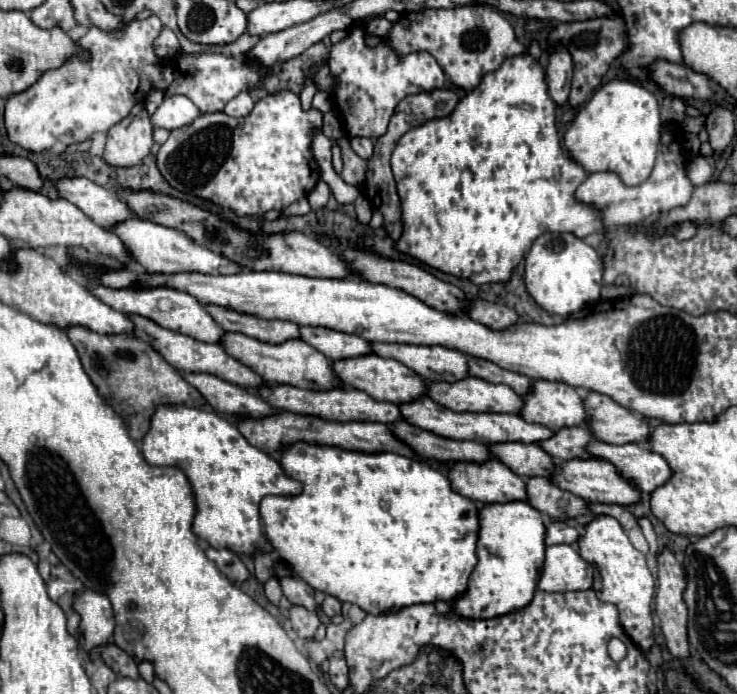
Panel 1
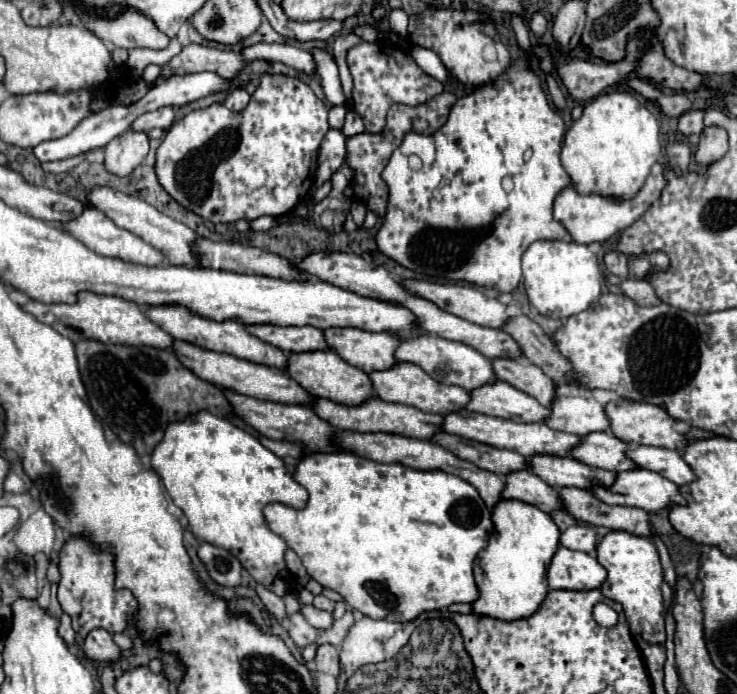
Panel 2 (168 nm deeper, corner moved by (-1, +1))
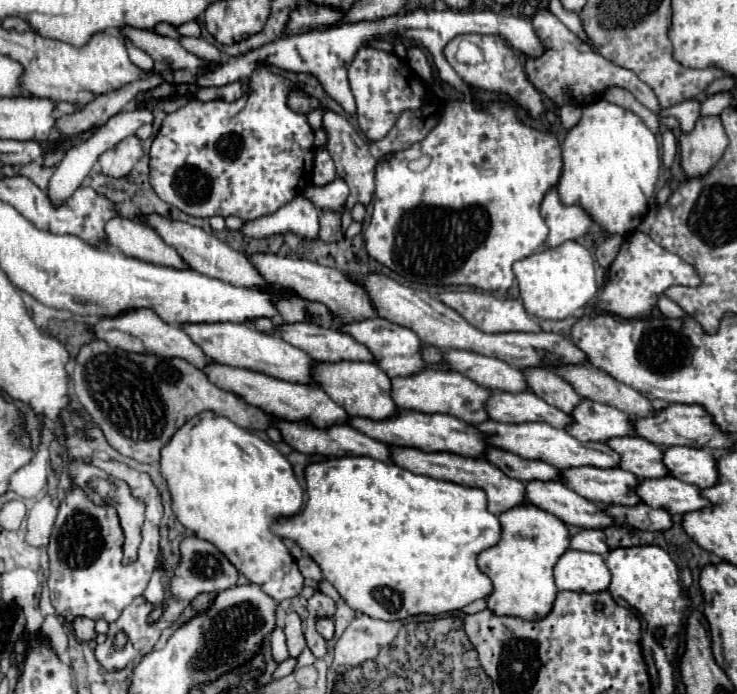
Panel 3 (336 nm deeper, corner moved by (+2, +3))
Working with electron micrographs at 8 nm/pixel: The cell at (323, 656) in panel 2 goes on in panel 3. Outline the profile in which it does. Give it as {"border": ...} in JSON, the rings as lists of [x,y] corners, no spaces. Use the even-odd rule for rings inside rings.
{"border":[[[309,616],[303,620],[305,624],[305,640],[307,640],[307,646],[309,650],[313,652],[313,656],[317,658],[323,658],[327,654],[327,642],[323,640],[323,636],[315,630],[315,620]]]}

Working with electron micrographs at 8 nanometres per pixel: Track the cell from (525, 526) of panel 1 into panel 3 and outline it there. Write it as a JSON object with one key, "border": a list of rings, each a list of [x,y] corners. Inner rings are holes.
{"border":[[[515,506],[499,516],[501,520],[501,542],[483,550],[477,558],[479,568],[493,580],[493,594],[487,598],[489,610],[499,616],[517,616],[523,620],[541,620],[553,608],[553,600],[557,598],[557,586],[553,582],[553,566],[557,560],[569,550],[569,530],[567,526],[553,514],[537,508],[537,506]]]}

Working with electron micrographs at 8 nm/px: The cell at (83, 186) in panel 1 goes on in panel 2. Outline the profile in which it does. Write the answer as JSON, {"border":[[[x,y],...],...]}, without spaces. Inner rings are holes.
{"border":[[[96,186],[88,192],[88,202],[92,206],[96,206],[98,210],[104,210],[104,214],[108,214],[108,218],[112,218],[112,222],[116,222],[116,226],[124,226],[124,230],[132,230],[132,234],[136,234],[138,238],[144,238],[144,242],[148,242],[150,246],[160,250],[172,264],[198,266],[198,260],[190,252],[190,244],[196,240],[196,232],[190,230],[188,226],[164,216],[162,212],[158,212],[154,206],[146,204],[144,200],[140,200],[136,196],[128,196],[118,190],[112,190],[108,186]]]}

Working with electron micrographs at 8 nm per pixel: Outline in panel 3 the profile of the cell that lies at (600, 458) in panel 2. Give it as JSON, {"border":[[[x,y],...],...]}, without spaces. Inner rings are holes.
{"border":[[[625,436],[613,438],[607,442],[617,454],[621,454],[621,468],[633,472],[639,478],[661,478],[669,476],[669,470],[663,464],[663,448],[641,438]]]}

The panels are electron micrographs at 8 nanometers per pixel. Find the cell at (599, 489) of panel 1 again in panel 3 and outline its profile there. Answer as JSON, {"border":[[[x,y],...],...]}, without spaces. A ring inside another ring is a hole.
{"border":[[[673,476],[643,480],[637,486],[637,494],[647,506],[663,508],[669,510],[671,514],[687,514],[711,506],[709,500],[703,498],[699,486],[687,484]]]}

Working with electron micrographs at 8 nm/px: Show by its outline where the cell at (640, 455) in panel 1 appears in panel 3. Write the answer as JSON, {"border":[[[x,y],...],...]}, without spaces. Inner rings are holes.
{"border":[[[673,446],[665,450],[663,462],[669,468],[671,476],[677,476],[679,480],[685,480],[689,484],[697,484],[701,488],[711,488],[719,480],[717,458],[703,448]]]}

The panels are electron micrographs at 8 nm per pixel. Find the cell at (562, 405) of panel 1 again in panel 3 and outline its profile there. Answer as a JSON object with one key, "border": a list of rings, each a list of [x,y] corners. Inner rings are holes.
{"border":[[[583,400],[571,416],[575,422],[567,426],[567,432],[581,442],[607,442],[635,434],[633,420],[625,412],[601,402]]]}

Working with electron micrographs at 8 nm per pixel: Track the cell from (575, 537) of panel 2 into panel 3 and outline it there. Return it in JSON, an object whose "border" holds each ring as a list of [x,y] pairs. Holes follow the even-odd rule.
{"border":[[[581,530],[571,538],[571,548],[573,550],[583,550],[583,552],[595,552],[605,556],[609,552],[607,538],[603,530]]]}

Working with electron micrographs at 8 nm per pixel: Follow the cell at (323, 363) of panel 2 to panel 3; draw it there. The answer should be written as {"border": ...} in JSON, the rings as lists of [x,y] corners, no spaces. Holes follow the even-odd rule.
{"border":[[[333,362],[333,364],[317,364],[317,368],[313,370],[313,378],[315,382],[331,396],[333,402],[341,404],[349,416],[369,416],[369,420],[385,420],[385,416],[393,416],[393,412],[397,412],[397,406],[391,398],[391,378],[377,366],[371,362]]]}

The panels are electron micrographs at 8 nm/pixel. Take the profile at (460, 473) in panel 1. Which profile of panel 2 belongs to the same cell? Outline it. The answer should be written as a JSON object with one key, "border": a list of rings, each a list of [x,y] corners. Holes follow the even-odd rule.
{"border":[[[516,470],[516,474],[506,474],[504,478],[502,498],[522,500],[526,504],[534,504],[544,512],[552,512],[560,508],[558,490],[548,486],[544,480],[534,476],[530,470]]]}

